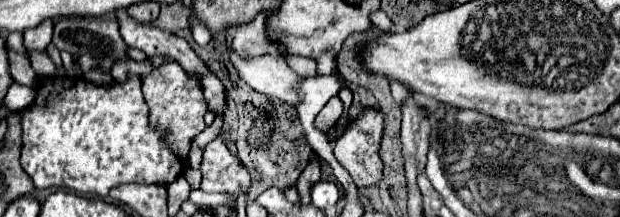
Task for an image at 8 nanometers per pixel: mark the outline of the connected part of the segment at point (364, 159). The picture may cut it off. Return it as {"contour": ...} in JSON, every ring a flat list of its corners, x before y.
{"contour":[[364,107,362,115,346,127,342,137,334,143,334,155,342,163,342,167,350,173,354,183,358,187,368,187,376,185,382,179,382,159,380,159,380,145,382,145,382,135,384,135,384,113,374,107]]}

